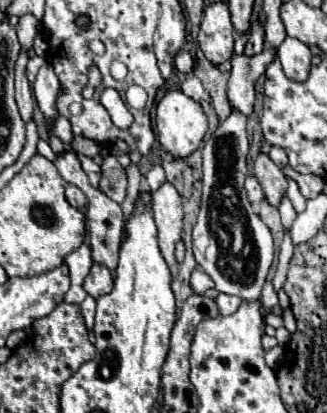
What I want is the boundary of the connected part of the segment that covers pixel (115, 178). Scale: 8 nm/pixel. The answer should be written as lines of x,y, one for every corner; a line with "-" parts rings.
106,155
104,163
102,163
100,189
116,203
122,203
126,197
126,171
114,155

